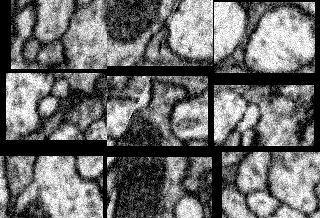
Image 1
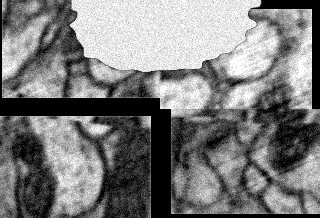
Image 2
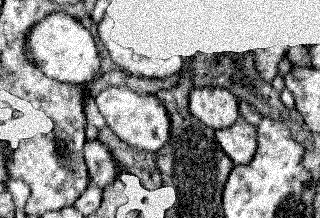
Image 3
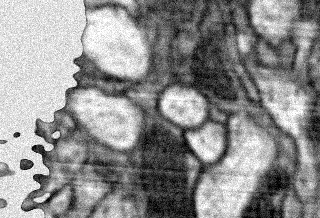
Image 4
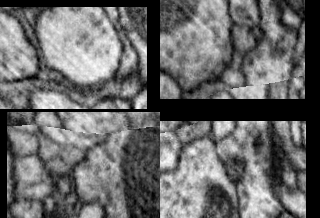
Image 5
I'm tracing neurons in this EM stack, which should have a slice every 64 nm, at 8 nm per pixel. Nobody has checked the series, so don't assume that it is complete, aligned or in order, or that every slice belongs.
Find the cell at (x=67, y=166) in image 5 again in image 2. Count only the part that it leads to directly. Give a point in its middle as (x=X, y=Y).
(x=193, y=138)

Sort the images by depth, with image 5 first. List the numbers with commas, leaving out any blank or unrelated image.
5, 1, 3, 4, 2

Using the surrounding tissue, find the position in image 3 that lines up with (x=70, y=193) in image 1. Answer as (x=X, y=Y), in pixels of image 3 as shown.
(x=258, y=176)

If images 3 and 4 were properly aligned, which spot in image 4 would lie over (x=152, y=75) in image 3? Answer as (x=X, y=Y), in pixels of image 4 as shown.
(x=119, y=75)

